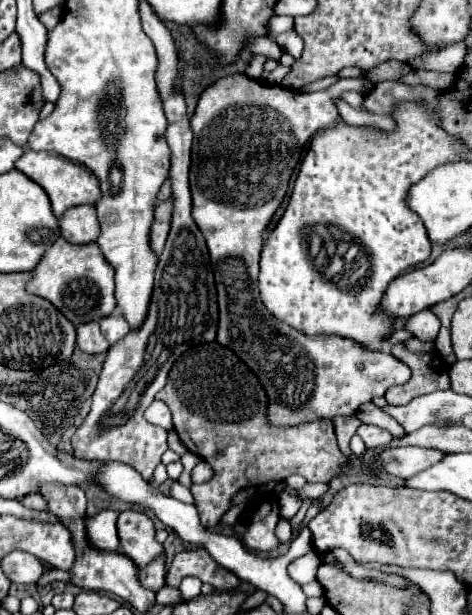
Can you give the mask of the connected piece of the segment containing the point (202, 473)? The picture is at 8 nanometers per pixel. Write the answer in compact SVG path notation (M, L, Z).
M201 460L201 462L193 468L193 472L191 472L193 484L203 484L203 482L209 482L211 478L213 478L213 468L211 468L211 464L207 464L205 460Z

